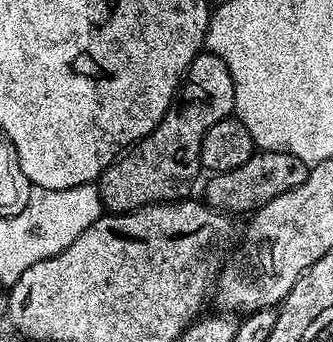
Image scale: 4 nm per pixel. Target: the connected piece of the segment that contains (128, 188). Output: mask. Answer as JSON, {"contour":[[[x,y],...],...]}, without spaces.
{"contour":[[[209,50],[196,55],[188,67],[186,82],[179,88],[172,108],[164,114],[160,124],[101,173],[98,186],[103,206],[109,212],[119,213],[136,211],[140,207],[148,207],[151,203],[175,203],[189,198],[193,194],[192,186],[195,185],[196,178],[202,175],[202,137],[206,137],[210,125],[229,118],[235,109],[234,79],[230,77],[230,69],[226,69],[226,61],[222,61],[222,57]]]}

